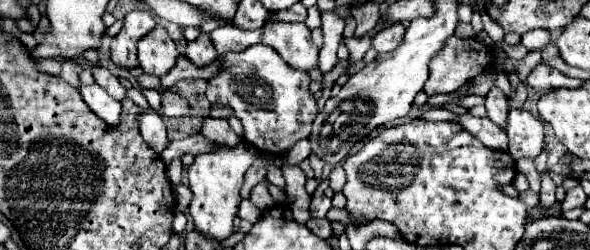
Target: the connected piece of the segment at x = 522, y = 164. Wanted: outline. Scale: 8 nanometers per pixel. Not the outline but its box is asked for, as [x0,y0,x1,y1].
[517,158,541,192]

